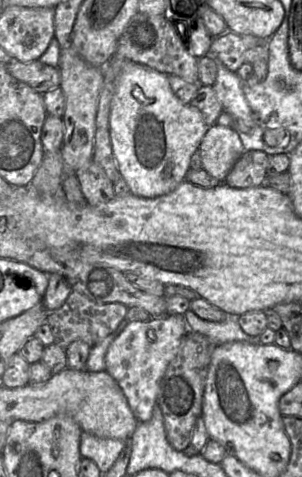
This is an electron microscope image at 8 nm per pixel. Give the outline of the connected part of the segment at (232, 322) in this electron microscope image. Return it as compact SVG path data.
M188 310L184 315L190 332L206 336L214 345L233 341L258 342L258 338L246 334L237 321L237 317L227 316L221 322L203 320Z

